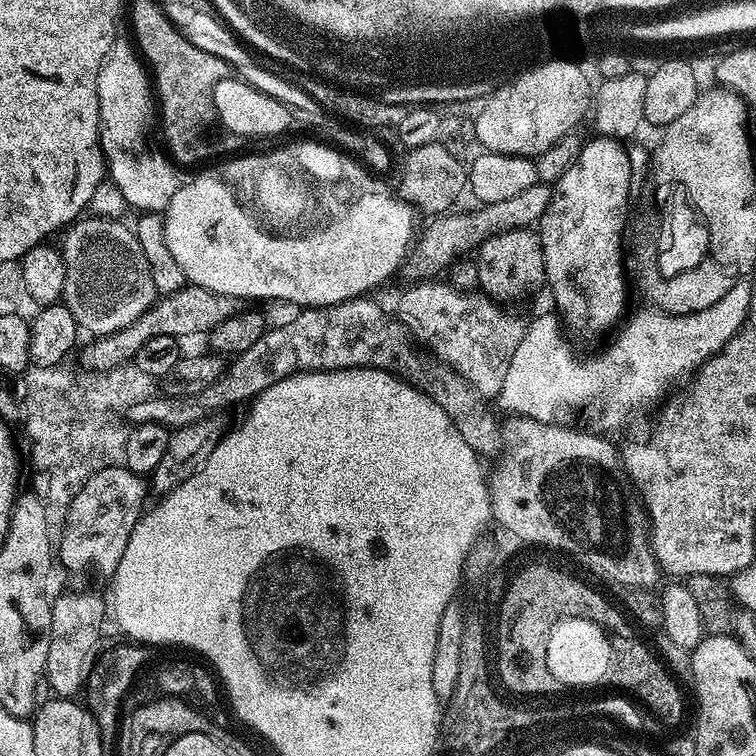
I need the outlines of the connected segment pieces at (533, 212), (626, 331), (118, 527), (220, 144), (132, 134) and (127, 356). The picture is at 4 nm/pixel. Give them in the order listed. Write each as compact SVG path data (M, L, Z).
M537 183L530 190L522 190L515 198L507 202L480 204L473 216L452 216L440 214L428 229L423 229L422 235L415 241L414 247L406 261L407 271L412 271L416 278L432 278L435 272L448 268L459 256L473 251L483 240L488 240L498 232L509 232L515 228L532 228L546 210L552 200L552 188L549 185Z
M747 279L739 280L734 286L730 286L730 290L726 290L726 294L722 294L722 298L718 298L718 302L714 302L714 306L706 306L706 310L698 310L694 314L649 314L639 326L621 325L612 345L593 356L576 357L575 350L568 345L569 337L562 327L559 315L536 316L532 324L530 320L525 327L522 342L518 342L518 350L514 350L514 358L510 362L510 370L506 370L506 382L502 382L498 403L513 417L532 417L546 424L564 422L567 421L567 416L572 416L575 412L585 412L600 428L620 428L627 422L628 416L650 407L651 404L659 405L660 396L667 397L683 376L691 377L701 364L706 363L711 356L717 356L722 346L726 346L726 342L730 342L734 334L738 334L748 317L750 294L754 291L753 285L748 283Z
M123 467L95 474L66 510L64 534L58 544L59 563L61 560L72 572L101 572L104 578L111 577L118 562L122 562L122 550L126 550L134 526L146 511L144 499L147 496L150 496L150 488L143 475L126 475Z
M188 54L186 62L192 62L194 68L158 68L152 72L160 118L166 126L166 150L181 167L198 164L220 154L237 153L248 144L247 137L223 129L216 118L214 89L218 82L231 79L234 72L231 63L227 59L208 58L204 54Z
M118 38L104 59L99 70L98 80L99 114L100 114L100 143L104 153L106 172L111 183L118 186L124 198L125 205L138 209L138 212L163 212L168 208L174 194L180 188L182 180L178 178L175 163L163 152L156 152L150 144L152 122L156 120L156 104L154 90L147 70L141 57L129 39Z
M188 284L169 296L160 296L152 308L146 310L136 322L132 322L125 329L93 339L92 345L81 354L80 360L85 369L93 372L109 373L113 368L135 361L138 350L150 342L150 338L158 338L158 334L166 334L177 338L207 334L226 322L226 318L234 318L242 310L242 301L238 296L218 294L214 290L206 290L197 284Z

